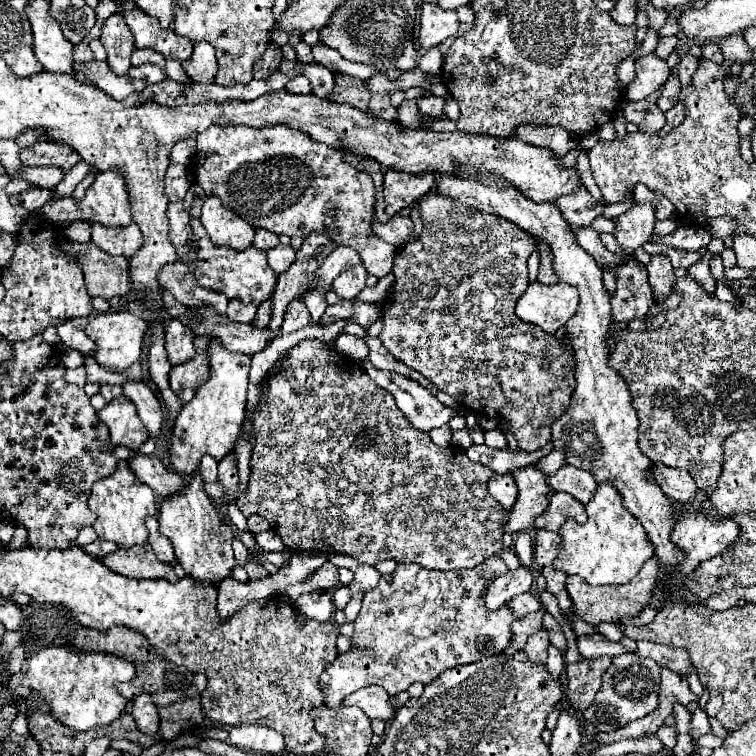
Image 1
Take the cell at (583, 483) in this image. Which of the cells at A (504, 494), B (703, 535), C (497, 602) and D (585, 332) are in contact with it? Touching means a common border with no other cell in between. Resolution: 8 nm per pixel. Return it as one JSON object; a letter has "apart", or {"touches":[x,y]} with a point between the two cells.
{"A":"apart","B":"apart","C":"apart","D":{"touches":[584,470]}}

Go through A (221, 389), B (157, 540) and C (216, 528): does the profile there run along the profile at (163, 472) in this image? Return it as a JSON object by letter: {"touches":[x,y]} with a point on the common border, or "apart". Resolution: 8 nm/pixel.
{"A":{"touches":[177,471]},"B":"apart","C":{"touches":[179,491]}}

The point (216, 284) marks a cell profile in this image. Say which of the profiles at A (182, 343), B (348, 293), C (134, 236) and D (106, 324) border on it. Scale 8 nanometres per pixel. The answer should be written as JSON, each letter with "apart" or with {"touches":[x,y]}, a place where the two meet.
{"A":"apart","B":"apart","C":"apart","D":"apart"}

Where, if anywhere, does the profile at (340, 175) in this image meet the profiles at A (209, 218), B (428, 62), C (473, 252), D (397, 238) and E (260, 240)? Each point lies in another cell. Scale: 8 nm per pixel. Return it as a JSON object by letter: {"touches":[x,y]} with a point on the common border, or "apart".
{"A":{"touches":[231,211]},"B":"apart","C":{"touches":[393,260]},"D":{"touches":[380,238]},"E":{"touches":[267,230]}}

